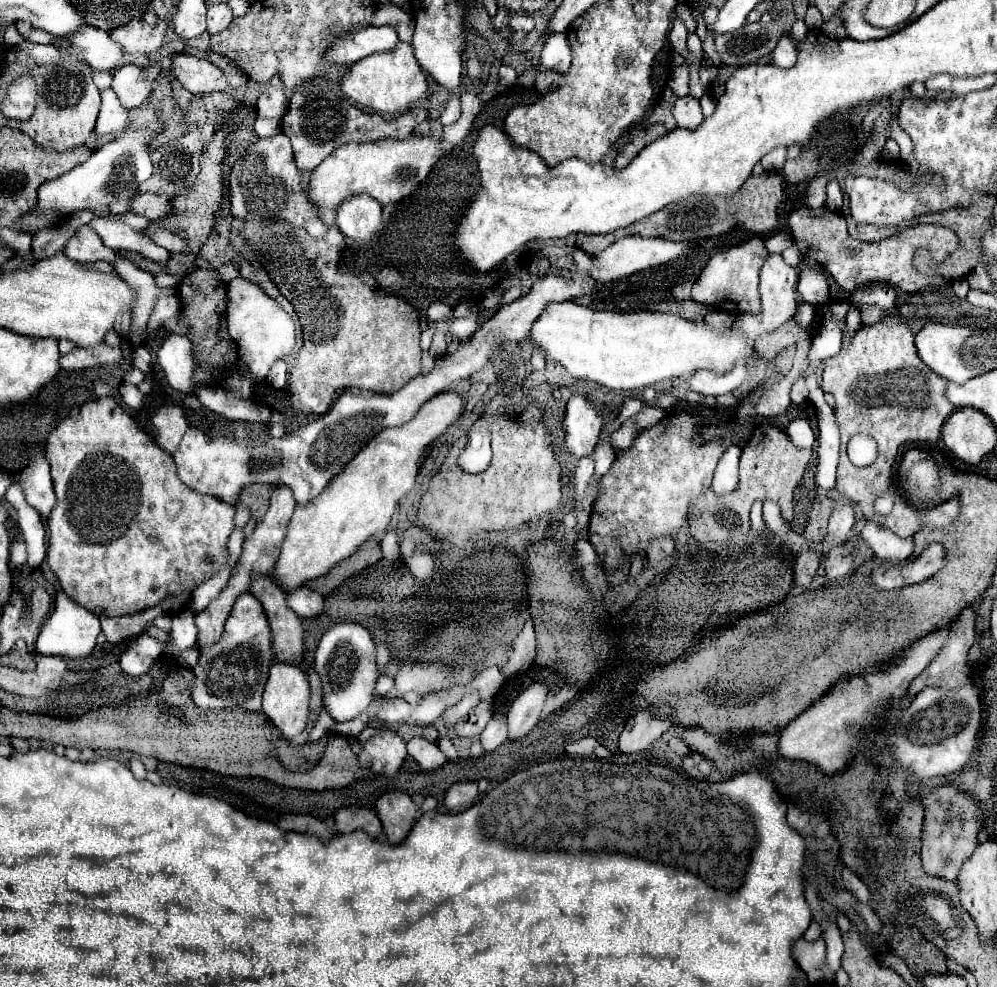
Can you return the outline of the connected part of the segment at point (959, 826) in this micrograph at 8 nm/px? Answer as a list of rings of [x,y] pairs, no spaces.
[[[957,791],[957,799],[927,799],[927,865],[925,871],[931,875],[957,881],[961,865],[971,857],[977,847],[977,833],[981,829],[979,805],[965,793]]]

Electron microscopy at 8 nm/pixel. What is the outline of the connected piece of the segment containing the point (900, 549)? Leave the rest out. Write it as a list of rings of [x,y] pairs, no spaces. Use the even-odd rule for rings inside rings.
[[[867,521],[867,525],[863,527],[861,537],[879,561],[899,563],[899,561],[905,561],[913,553],[911,539],[899,539],[887,527],[881,527],[881,525],[871,523],[871,521]]]

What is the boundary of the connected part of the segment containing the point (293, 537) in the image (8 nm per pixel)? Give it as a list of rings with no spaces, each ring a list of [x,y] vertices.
[[[445,391],[435,395],[421,407],[415,419],[375,435],[311,503],[297,505],[273,569],[273,577],[279,585],[291,591],[309,579],[325,575],[335,563],[353,555],[369,537],[385,533],[399,499],[415,485],[421,455],[455,423],[461,411],[463,397],[459,393]]]

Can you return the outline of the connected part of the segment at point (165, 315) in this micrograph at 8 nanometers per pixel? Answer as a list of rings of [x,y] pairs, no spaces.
[[[159,297],[159,301],[155,303],[155,309],[151,313],[151,319],[149,319],[149,325],[147,325],[147,331],[155,331],[163,321],[175,317],[175,313],[179,313],[181,309],[181,303],[179,303],[179,297]]]

